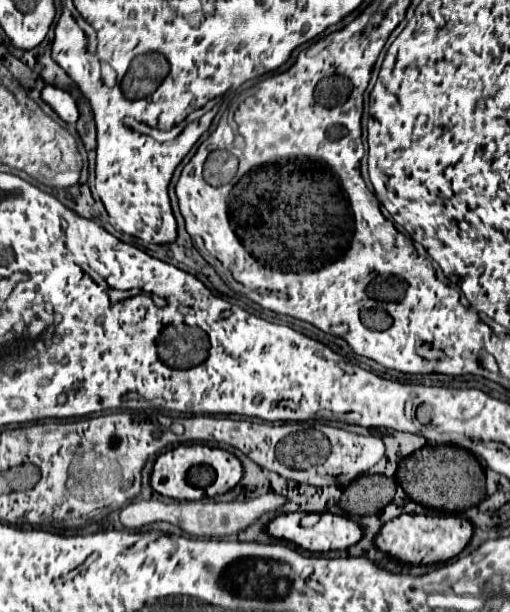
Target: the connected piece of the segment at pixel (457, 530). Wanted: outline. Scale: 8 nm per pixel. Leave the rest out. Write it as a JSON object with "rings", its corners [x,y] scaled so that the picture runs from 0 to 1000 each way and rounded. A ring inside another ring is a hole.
{"rings":[[[810,838],[810,842],[782,842],[755,855],[747,861],[747,871],[739,874],[735,887],[747,900],[778,910],[790,920],[810,923],[845,923],[876,917],[892,907],[900,907],[920,881],[927,874],[927,861],[920,848],[904,842],[833,842],[833,838]]]}

